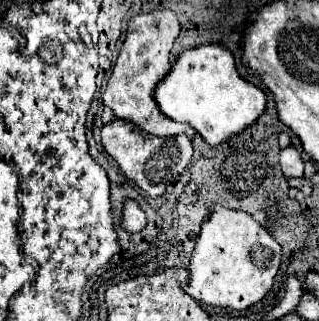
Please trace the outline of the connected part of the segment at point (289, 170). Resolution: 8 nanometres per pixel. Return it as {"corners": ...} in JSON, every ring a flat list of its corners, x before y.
{"corners":[[289,145,281,151,281,169,285,177,301,177,303,175,303,159,301,153]]}

